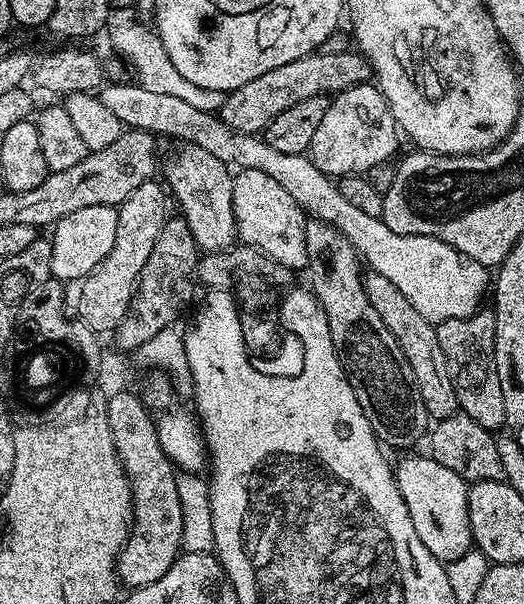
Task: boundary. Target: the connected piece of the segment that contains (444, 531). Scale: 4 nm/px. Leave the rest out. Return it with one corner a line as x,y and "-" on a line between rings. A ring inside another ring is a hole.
413,454
410,456
410,458
405,458
402,460
401,463
396,463
395,466
395,473
397,475
397,487
399,488
399,492
403,496
403,504
407,504
407,512
411,512
411,524
415,524
415,532
419,536
419,540
423,540
423,545
426,546
427,552
431,552
431,556
435,556
439,561
441,561
443,564
451,563
455,560
459,560
461,556
463,556
465,553
467,553
471,547
473,546
473,533
471,532
471,524
469,523
469,486
465,481
460,478
459,476
455,476
455,472
451,472
451,468
443,468
443,464
439,464
433,457
431,456
424,456
425,458
420,458
419,455

